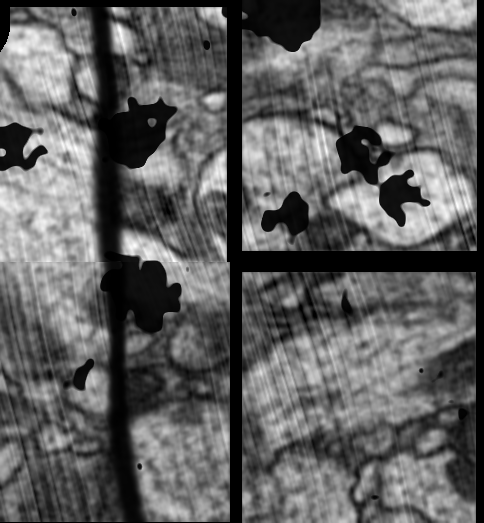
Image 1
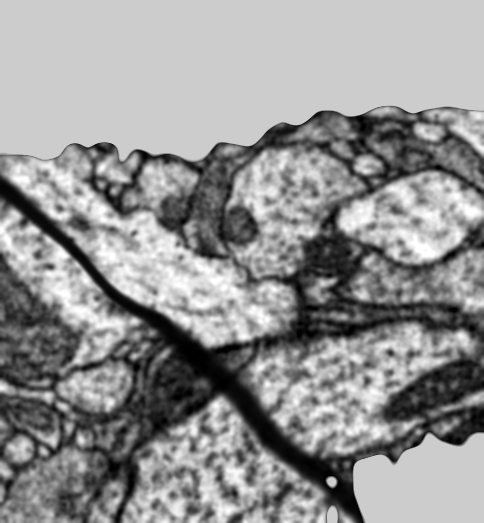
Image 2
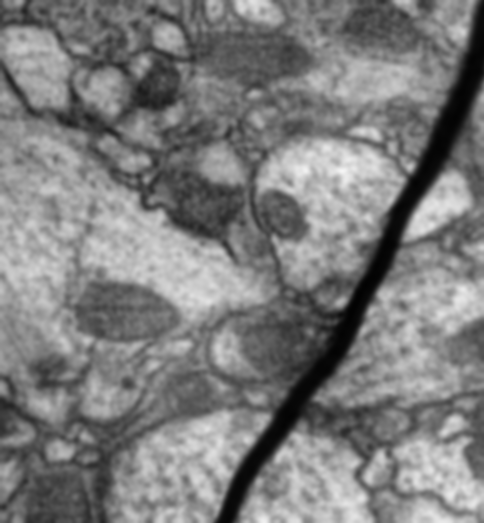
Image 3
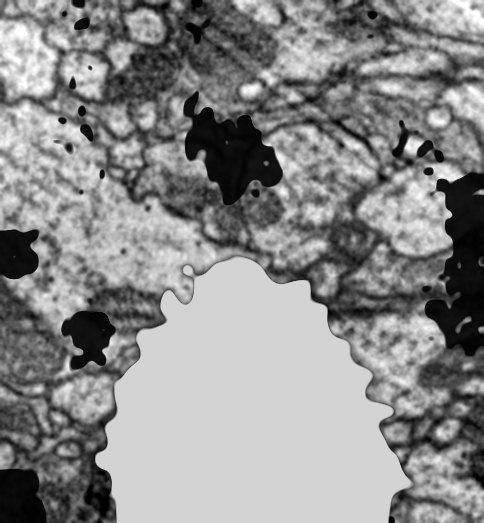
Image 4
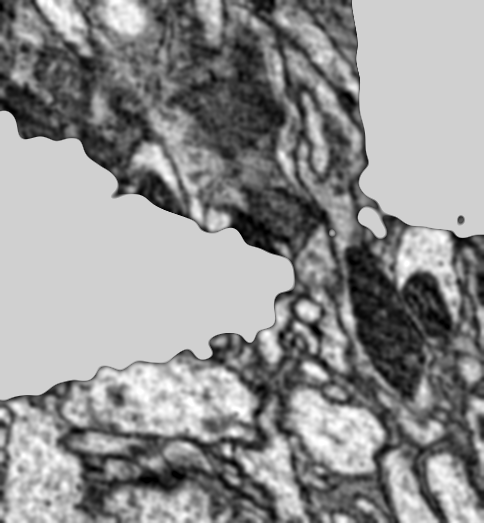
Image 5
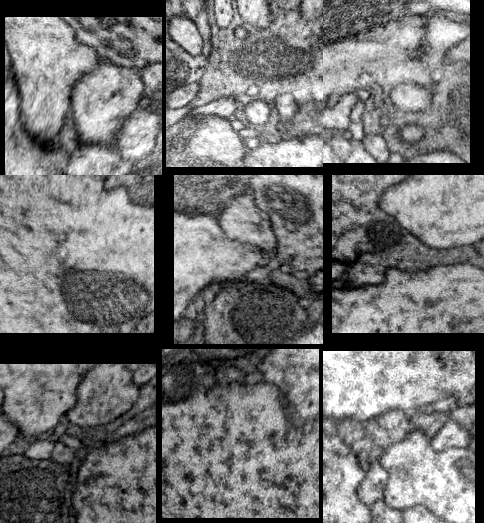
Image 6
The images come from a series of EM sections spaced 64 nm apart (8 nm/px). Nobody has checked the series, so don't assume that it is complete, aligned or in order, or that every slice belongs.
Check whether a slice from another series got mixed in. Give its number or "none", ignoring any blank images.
5

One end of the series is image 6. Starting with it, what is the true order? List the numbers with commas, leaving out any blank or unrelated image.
6, 3, 1, 4, 2

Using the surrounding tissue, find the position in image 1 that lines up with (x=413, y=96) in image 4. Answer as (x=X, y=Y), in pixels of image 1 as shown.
(x=390, y=86)

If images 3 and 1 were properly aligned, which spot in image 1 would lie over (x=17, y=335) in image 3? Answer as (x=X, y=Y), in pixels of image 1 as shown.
(x=14, y=325)

